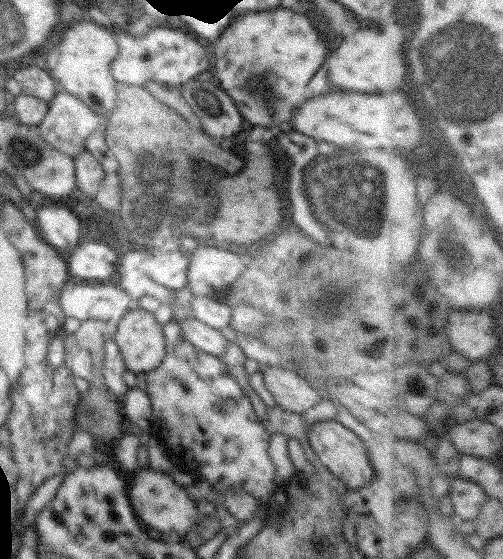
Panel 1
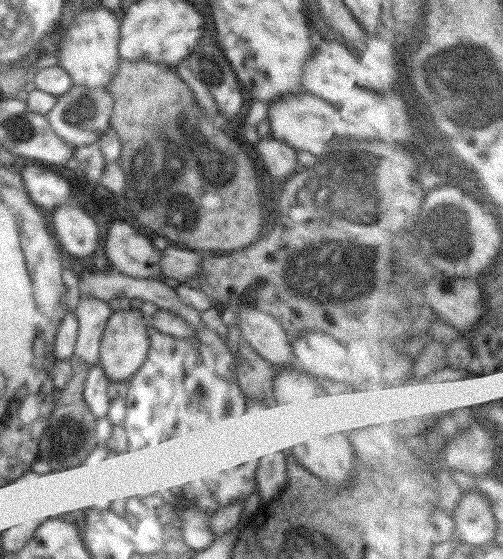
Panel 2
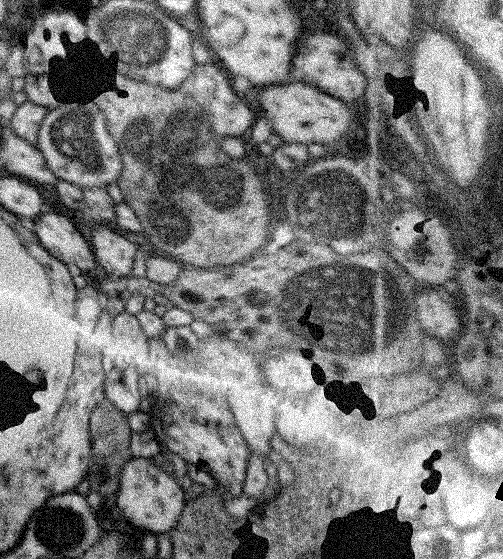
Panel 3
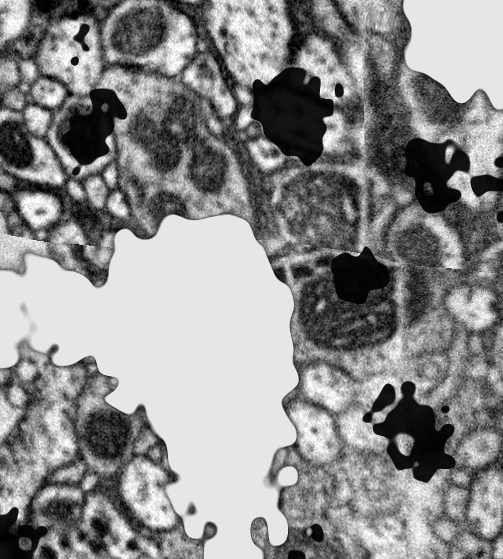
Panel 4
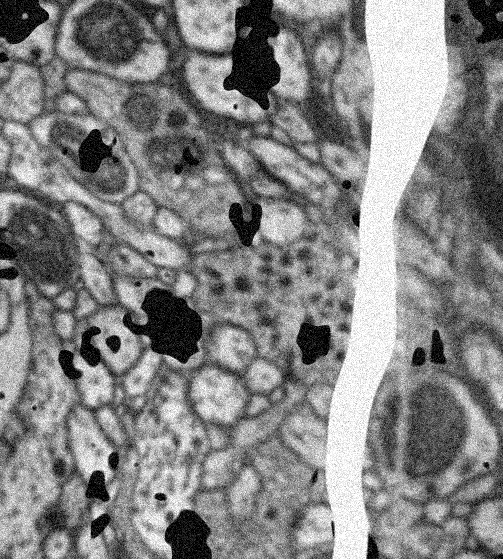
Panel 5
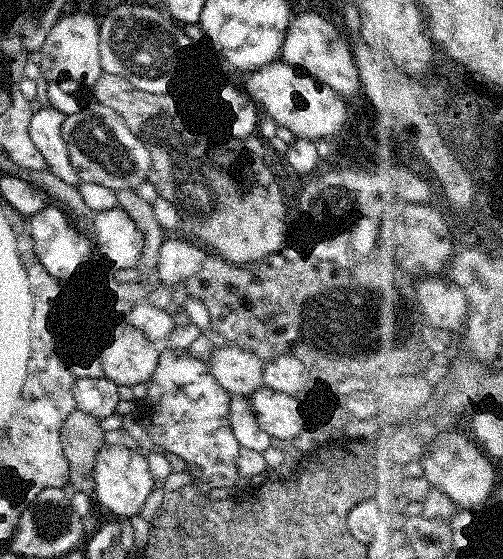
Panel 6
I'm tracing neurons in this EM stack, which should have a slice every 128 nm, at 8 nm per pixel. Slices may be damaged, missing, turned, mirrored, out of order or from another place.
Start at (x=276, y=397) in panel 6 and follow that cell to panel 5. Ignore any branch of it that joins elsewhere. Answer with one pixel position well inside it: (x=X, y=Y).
(x=220, y=396)

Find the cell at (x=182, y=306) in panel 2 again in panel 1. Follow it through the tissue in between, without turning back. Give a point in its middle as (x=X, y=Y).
(x=82, y=303)

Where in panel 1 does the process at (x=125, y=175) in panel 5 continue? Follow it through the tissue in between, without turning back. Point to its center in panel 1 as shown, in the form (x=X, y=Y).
(x=70, y=120)

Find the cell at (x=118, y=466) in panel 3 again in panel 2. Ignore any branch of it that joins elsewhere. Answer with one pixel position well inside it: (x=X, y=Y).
(x=68, y=439)

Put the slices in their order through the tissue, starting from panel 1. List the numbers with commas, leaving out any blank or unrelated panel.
1, 2, 4, 3, 6, 5

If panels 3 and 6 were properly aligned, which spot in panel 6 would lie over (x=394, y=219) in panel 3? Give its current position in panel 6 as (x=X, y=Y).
(x=408, y=227)

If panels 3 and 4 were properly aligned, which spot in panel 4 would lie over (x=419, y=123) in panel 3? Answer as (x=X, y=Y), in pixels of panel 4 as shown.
(x=418, y=125)

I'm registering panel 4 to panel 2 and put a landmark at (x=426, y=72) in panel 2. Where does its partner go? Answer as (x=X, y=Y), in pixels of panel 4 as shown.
(x=402, y=77)

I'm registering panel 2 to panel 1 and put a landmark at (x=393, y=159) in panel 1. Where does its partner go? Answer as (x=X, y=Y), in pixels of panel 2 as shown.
(x=395, y=155)

